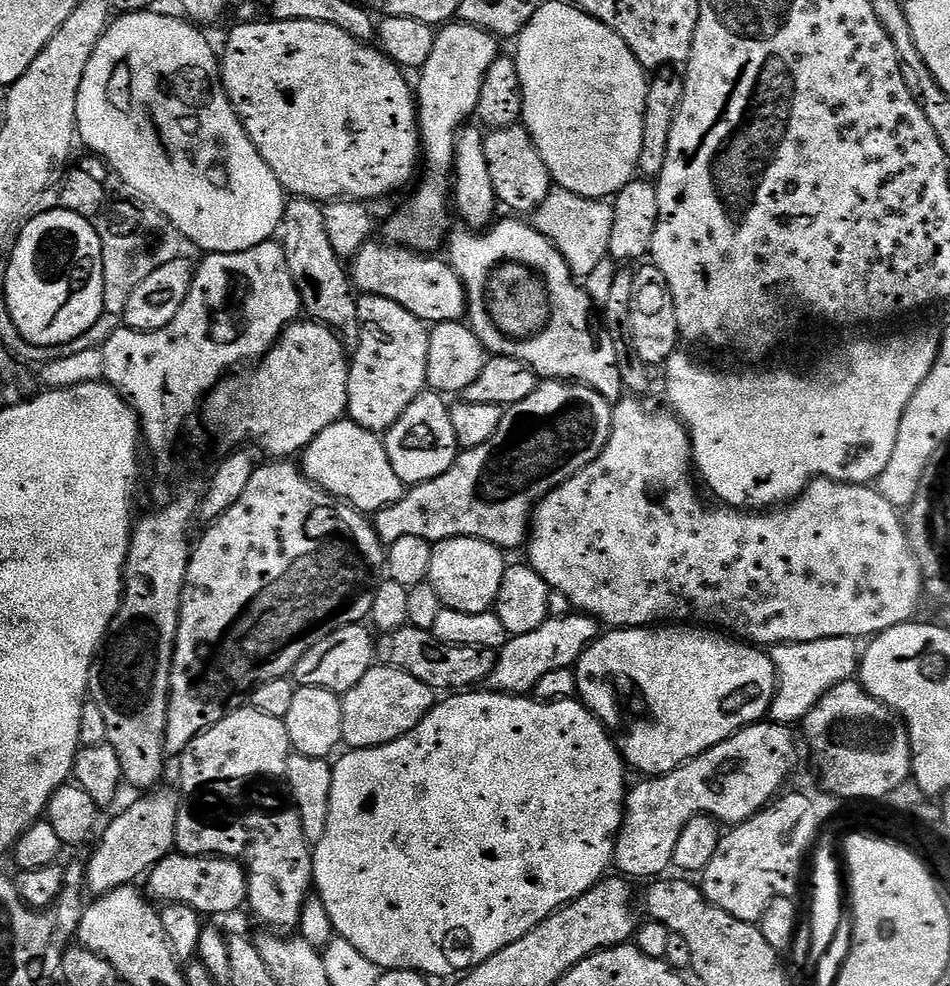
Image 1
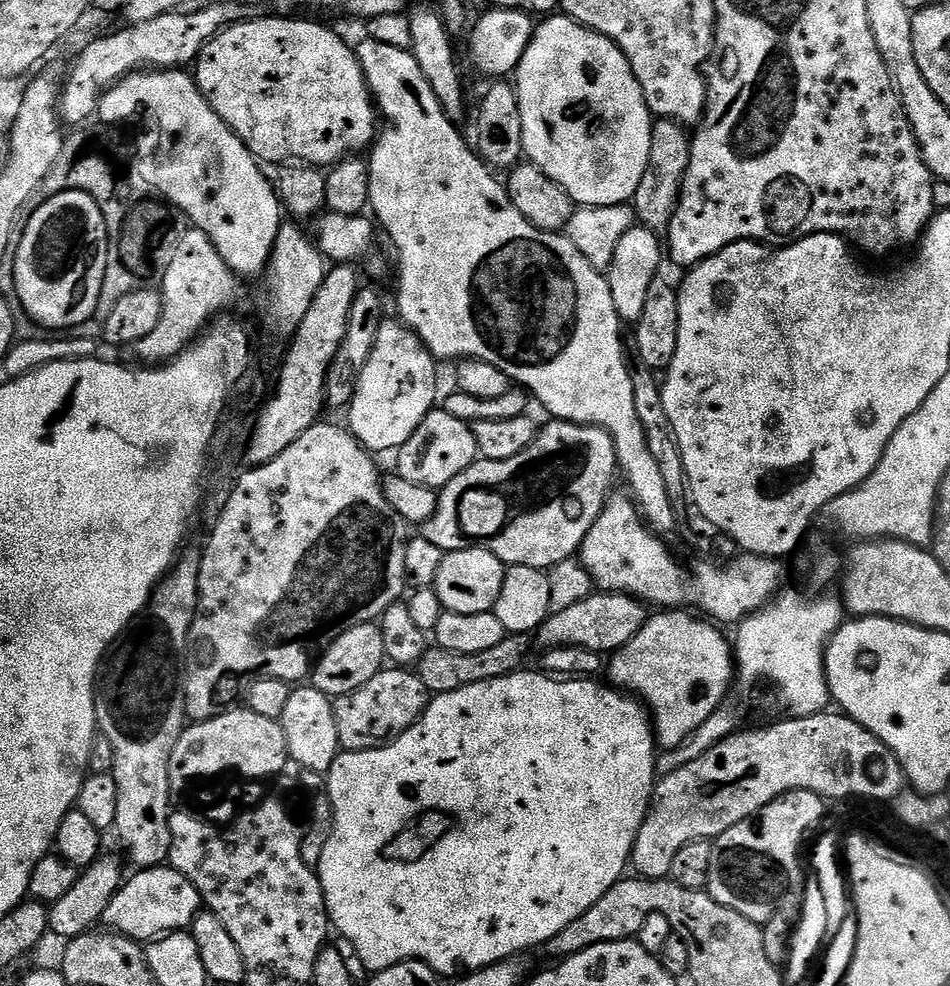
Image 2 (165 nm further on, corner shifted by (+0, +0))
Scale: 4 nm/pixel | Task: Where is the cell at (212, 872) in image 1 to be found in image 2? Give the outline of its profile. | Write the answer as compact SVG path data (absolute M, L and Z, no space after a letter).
M171 866L141 868L133 873L121 883L110 906L106 906L104 911L103 923L111 931L137 942L151 942L170 932L191 929L202 911L202 901L190 878Z

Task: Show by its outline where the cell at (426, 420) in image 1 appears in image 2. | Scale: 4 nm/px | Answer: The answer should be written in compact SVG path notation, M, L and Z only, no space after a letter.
M434 410L425 418L422 426L418 426L414 434L410 434L410 442L406 442L399 448L396 458L395 471L402 478L406 478L406 482L414 482L418 486L439 490L447 486L454 478L458 478L462 470L475 464L478 453L469 424L454 418L454 414Z

